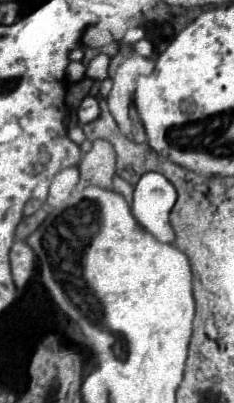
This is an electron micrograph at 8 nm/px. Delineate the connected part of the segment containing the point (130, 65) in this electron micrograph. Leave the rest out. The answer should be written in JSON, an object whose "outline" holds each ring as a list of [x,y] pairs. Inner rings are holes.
{"outline":[[[132,56],[122,62],[114,74],[114,86],[108,94],[108,110],[118,122],[122,134],[132,142],[146,142],[146,130],[134,108],[134,86],[142,72],[152,72],[154,62],[142,56]]]}

